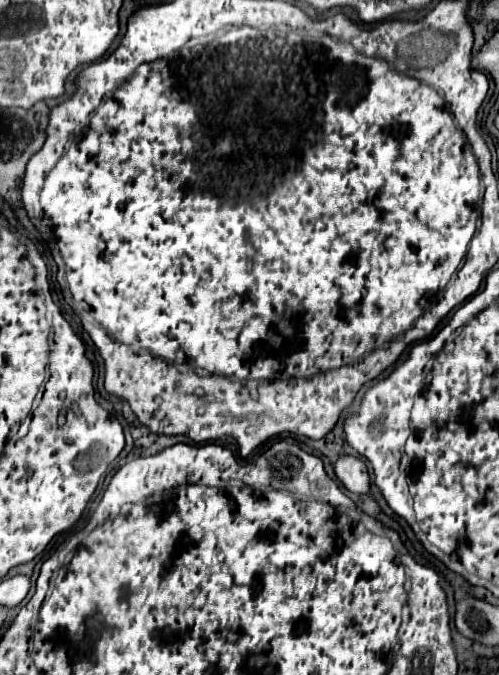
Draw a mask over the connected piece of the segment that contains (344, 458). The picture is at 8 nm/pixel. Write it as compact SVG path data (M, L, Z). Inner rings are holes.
M342 454L338 456L336 464L334 464L334 472L340 478L340 482L356 494L368 494L370 488L370 478L368 478L368 470L366 464L350 454Z

